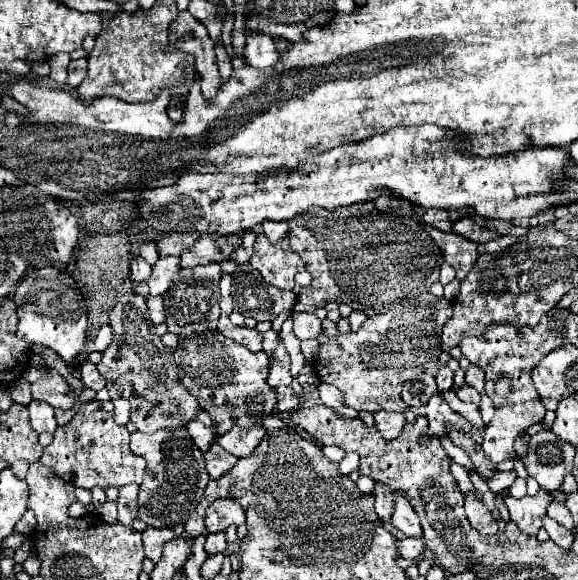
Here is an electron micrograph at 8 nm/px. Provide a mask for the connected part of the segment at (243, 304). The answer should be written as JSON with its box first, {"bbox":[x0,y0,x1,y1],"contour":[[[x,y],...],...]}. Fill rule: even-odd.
{"bbox":[231,271,295,321],"contour":[[[259,271],[235,273],[231,297],[235,311],[257,321],[273,321],[273,317],[281,311],[291,313],[291,305],[295,303],[293,291],[283,291],[267,285]]]}

